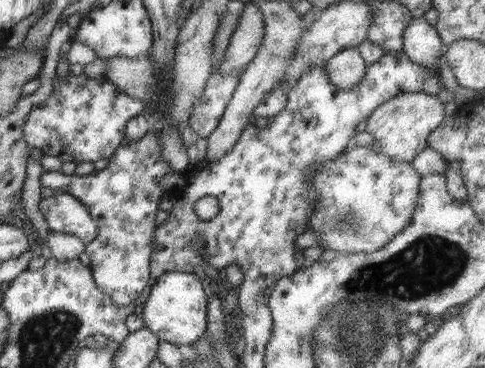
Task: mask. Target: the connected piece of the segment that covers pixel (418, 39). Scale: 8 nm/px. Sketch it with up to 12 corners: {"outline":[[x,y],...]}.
{"outline":[[413,17],[403,52],[412,63],[438,70],[444,47],[437,29]]}

